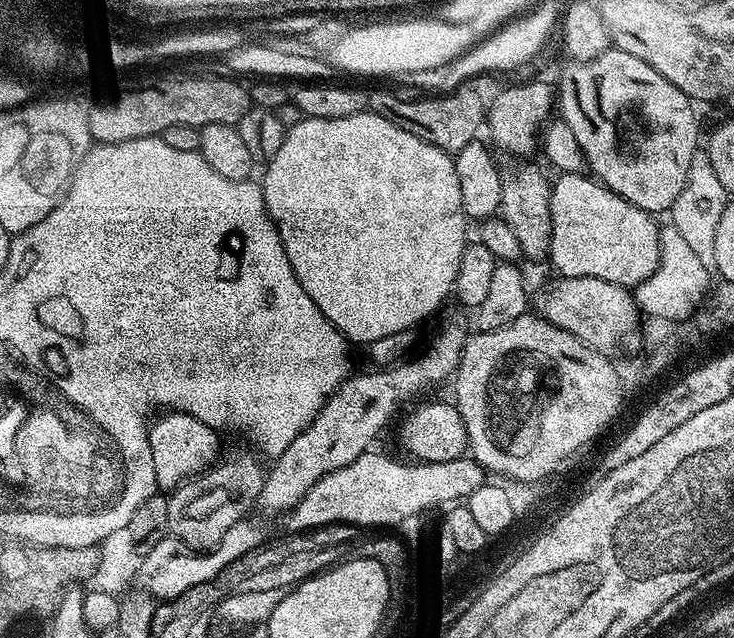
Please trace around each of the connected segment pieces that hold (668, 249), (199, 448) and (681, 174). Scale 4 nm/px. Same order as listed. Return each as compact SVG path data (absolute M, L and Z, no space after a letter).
M671 226L660 229L660 265L646 282L637 284L634 289L637 309L656 320L669 320L675 322L678 319L691 317L696 307L704 300L704 295L710 292L710 273L706 266L694 255L694 249L683 240L682 234Z
M169 411L160 421L153 423L148 429L150 438L150 455L154 457L154 478L157 489L179 489L185 480L199 476L201 472L217 463L220 452L220 440L217 429L211 428L206 422L198 422L185 412Z
M615 46L590 62L565 65L560 88L558 84L558 116L574 130L574 138L578 138L578 146L582 146L582 154L588 159L591 175L634 206L653 214L667 213L674 198L682 194L682 186L686 186L690 158L694 158L699 145L696 143L702 140L693 101L678 86L666 82L658 70L642 62L642 58L634 58L634 54L626 54Z

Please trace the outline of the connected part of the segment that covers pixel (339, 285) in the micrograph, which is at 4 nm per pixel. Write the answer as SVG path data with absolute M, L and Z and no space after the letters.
M365 110L350 114L350 118L306 118L298 122L298 126L285 131L282 146L278 146L278 154L274 154L267 161L265 168L268 169L264 172L262 187L266 210L282 238L286 258L290 258L290 266L302 290L310 294L318 310L322 310L324 317L344 335L345 340L353 345L367 346L378 342L378 338L390 338L390 334L398 334L398 330L415 329L419 320L426 319L431 312L439 313L445 303L443 300L453 295L458 262L462 262L466 243L466 217L462 206L462 190L458 190L456 161L449 153L422 138L414 138L414 134L394 126L394 122L374 114L371 110Z

